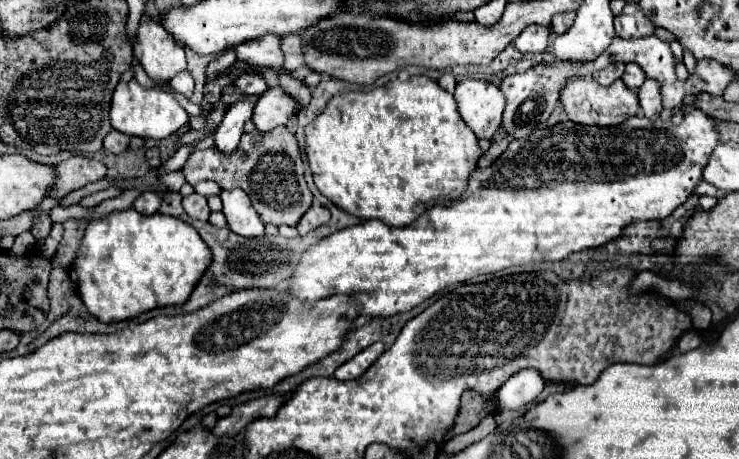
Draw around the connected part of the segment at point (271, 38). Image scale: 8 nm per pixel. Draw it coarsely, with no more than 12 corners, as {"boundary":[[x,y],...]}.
{"boundary":[[268,34],[234,46],[252,66],[282,68],[282,36]]}

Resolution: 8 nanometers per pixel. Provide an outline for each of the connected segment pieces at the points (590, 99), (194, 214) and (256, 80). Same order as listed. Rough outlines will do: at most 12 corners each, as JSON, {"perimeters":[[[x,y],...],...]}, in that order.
{"perimeters":[[[570,80],[560,94],[576,124],[616,126],[638,114],[622,80]],[[190,194],[182,206],[190,218],[208,220],[206,196]],[[254,72],[234,80],[242,92],[260,96],[268,90],[264,78]]]}

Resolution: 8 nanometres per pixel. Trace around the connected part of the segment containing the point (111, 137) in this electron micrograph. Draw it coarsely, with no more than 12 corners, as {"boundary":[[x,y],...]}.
{"boundary":[[110,130],[104,150],[120,154],[128,148],[130,136]]}

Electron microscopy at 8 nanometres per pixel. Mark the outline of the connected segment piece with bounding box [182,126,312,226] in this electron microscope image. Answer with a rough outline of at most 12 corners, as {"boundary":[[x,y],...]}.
{"boundary":[[286,126],[252,130],[230,156],[192,150],[182,172],[242,188],[264,224],[296,226],[312,204]]}

